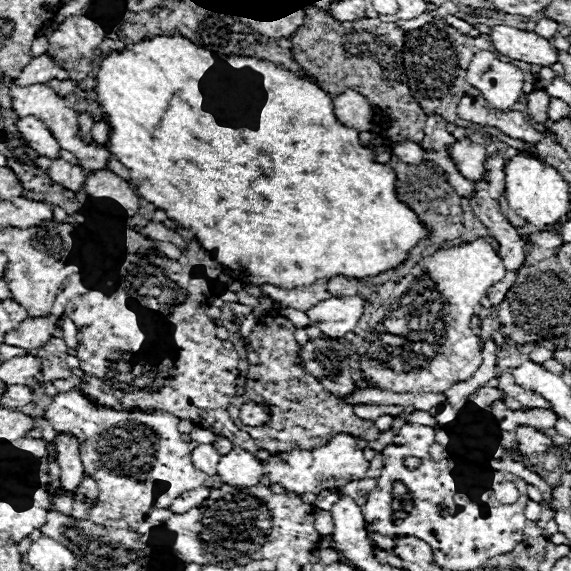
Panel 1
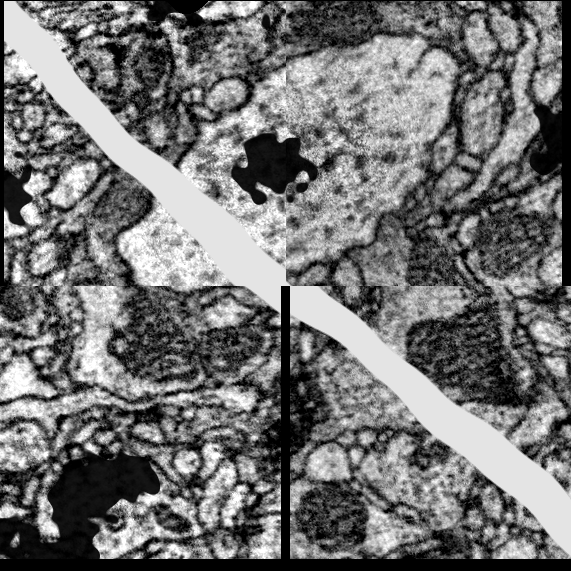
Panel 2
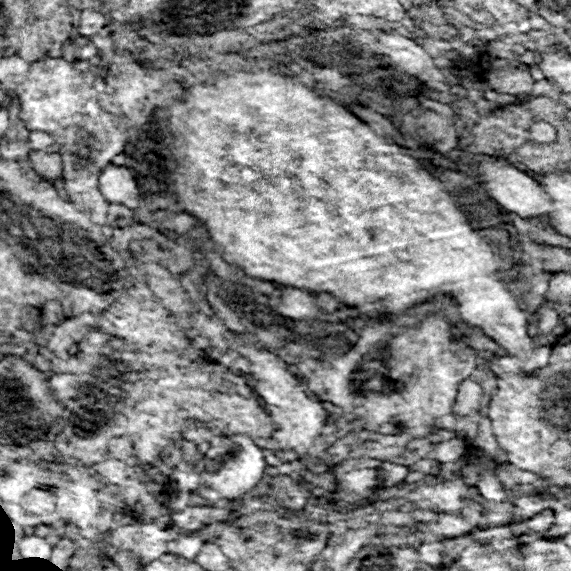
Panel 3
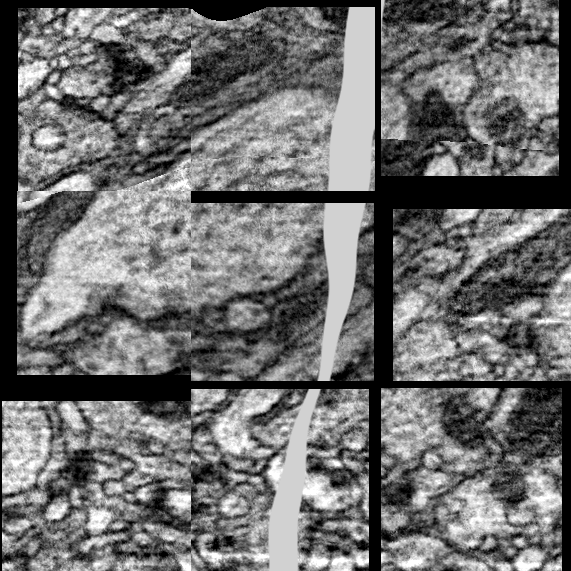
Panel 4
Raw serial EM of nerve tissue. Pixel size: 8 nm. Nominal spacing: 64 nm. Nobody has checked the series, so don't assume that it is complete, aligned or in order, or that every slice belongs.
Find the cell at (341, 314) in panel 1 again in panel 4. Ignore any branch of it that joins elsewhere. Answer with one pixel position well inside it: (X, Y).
(245, 314)

